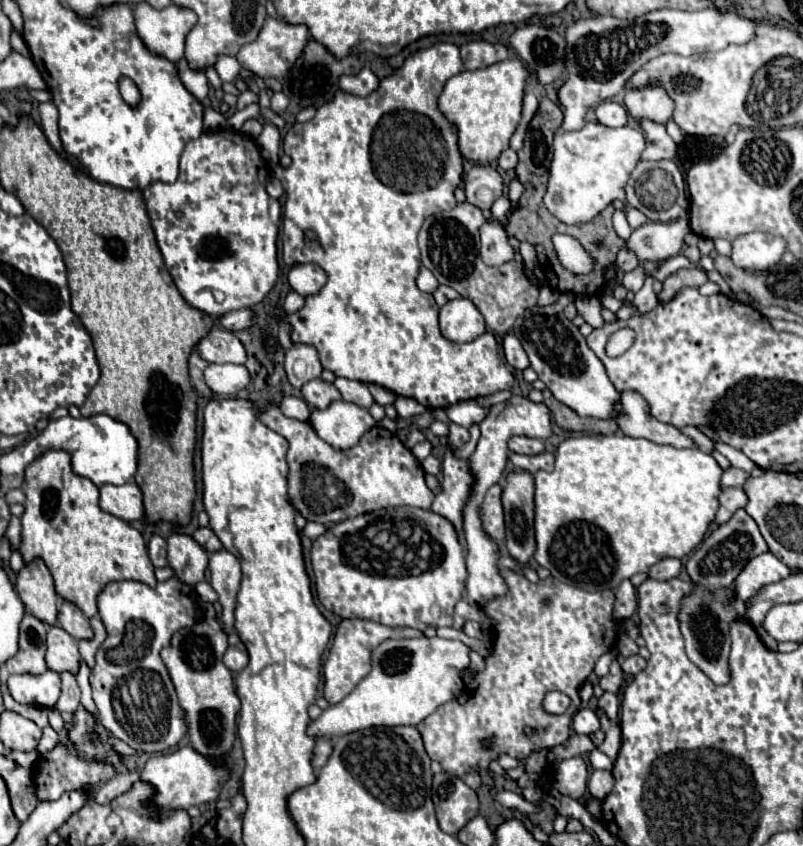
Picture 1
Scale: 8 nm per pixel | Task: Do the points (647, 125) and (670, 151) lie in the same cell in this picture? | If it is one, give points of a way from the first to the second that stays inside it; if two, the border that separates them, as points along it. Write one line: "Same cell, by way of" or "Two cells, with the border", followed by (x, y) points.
Same cell, by way of (662, 137)

